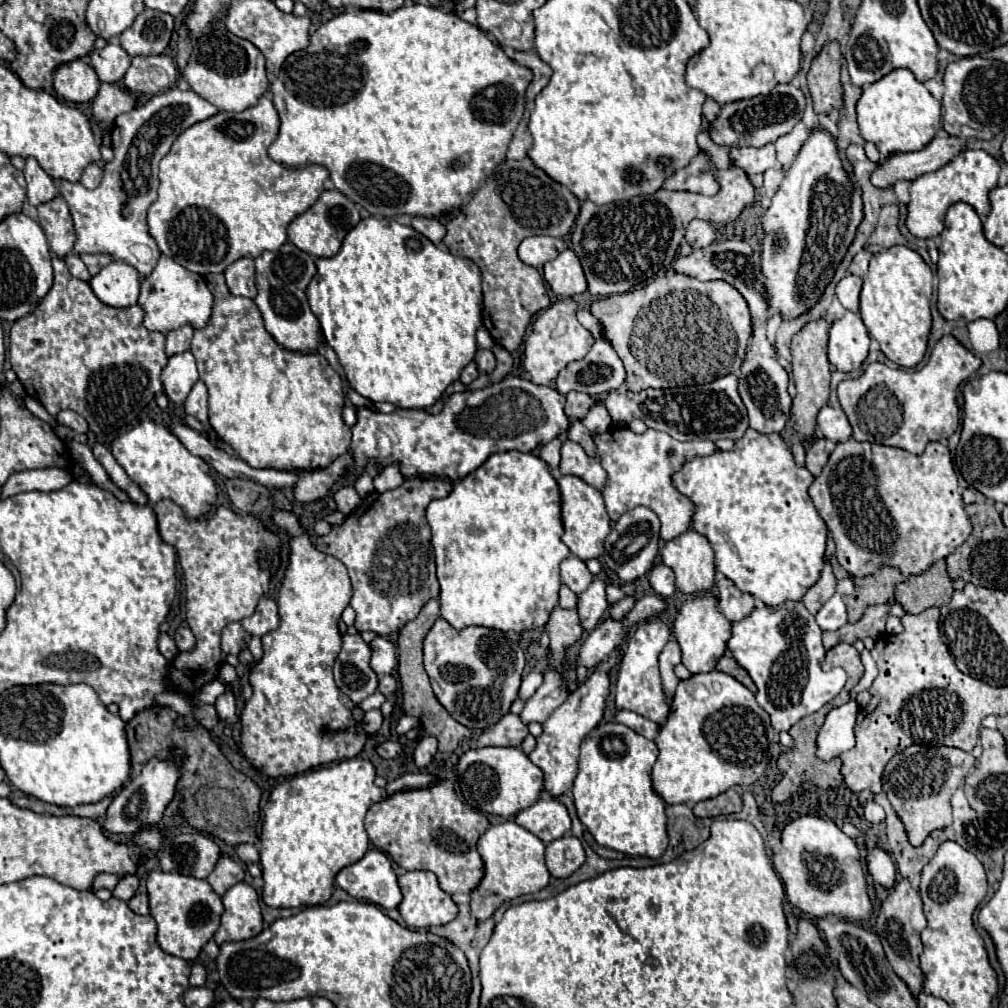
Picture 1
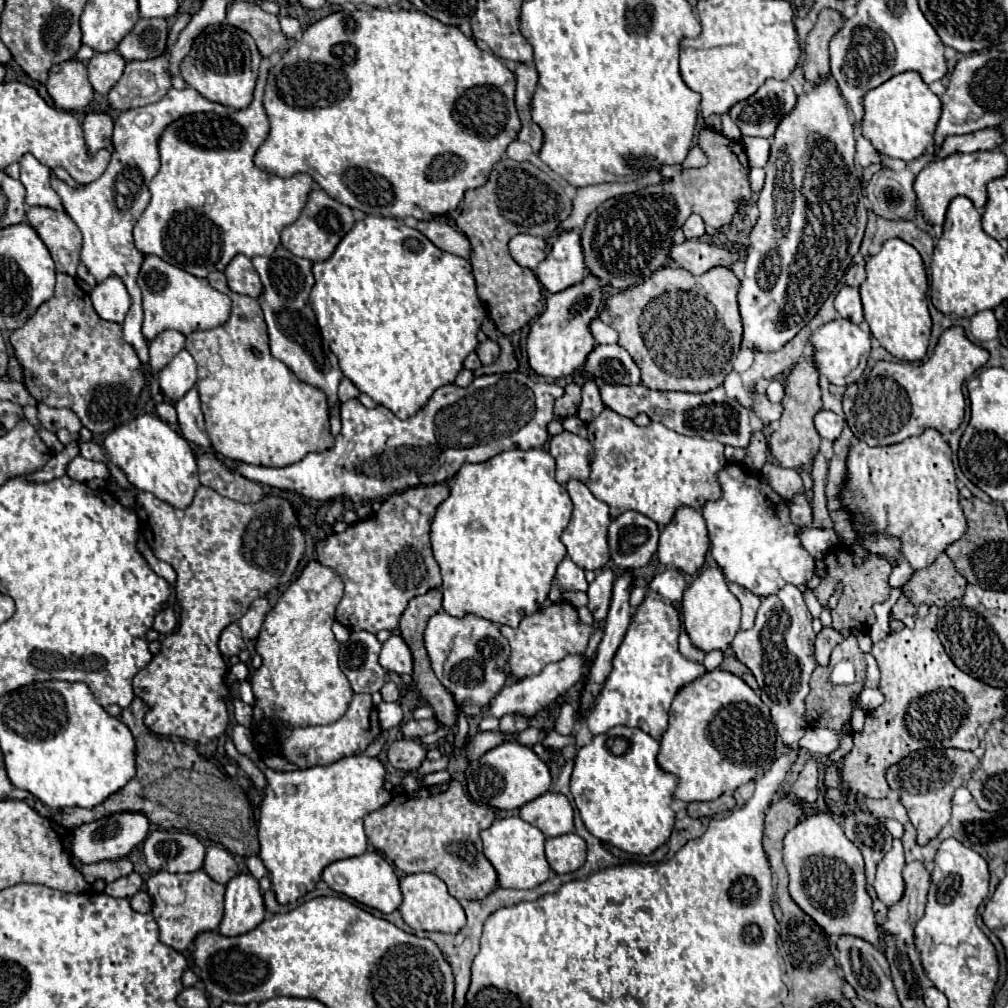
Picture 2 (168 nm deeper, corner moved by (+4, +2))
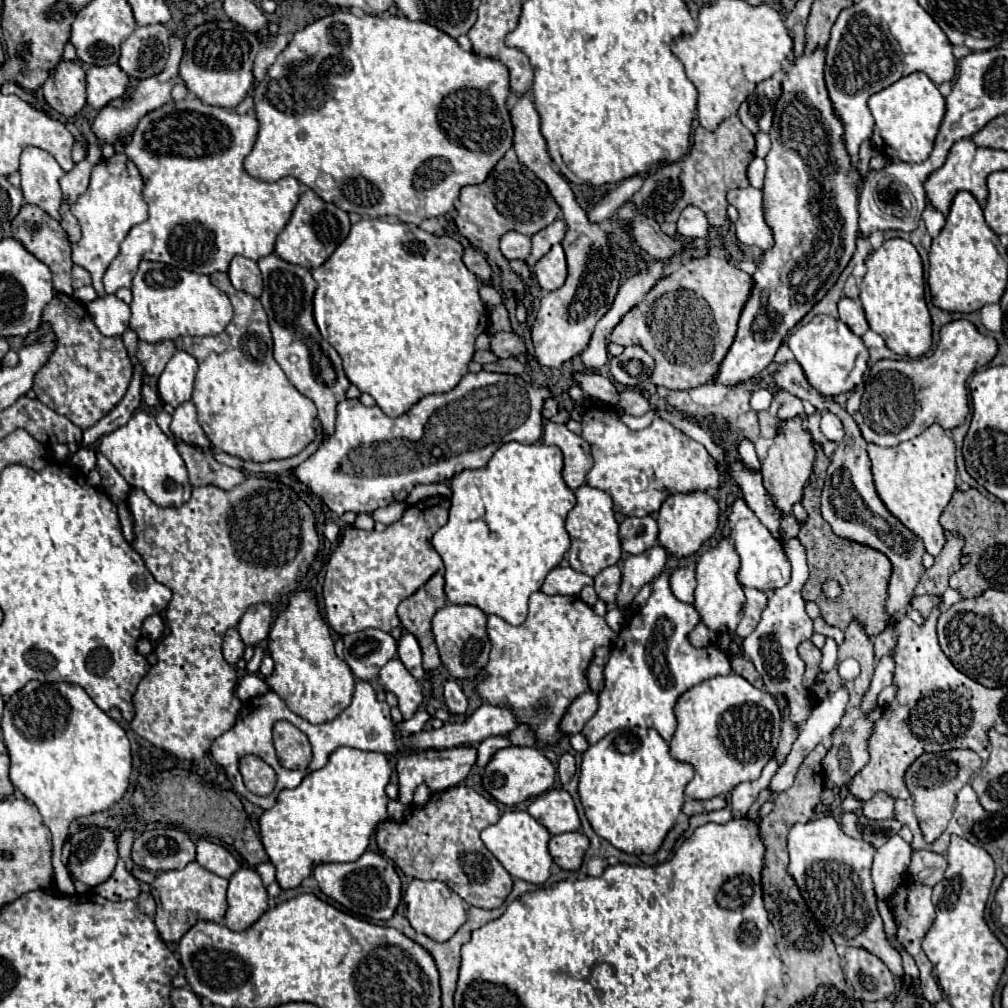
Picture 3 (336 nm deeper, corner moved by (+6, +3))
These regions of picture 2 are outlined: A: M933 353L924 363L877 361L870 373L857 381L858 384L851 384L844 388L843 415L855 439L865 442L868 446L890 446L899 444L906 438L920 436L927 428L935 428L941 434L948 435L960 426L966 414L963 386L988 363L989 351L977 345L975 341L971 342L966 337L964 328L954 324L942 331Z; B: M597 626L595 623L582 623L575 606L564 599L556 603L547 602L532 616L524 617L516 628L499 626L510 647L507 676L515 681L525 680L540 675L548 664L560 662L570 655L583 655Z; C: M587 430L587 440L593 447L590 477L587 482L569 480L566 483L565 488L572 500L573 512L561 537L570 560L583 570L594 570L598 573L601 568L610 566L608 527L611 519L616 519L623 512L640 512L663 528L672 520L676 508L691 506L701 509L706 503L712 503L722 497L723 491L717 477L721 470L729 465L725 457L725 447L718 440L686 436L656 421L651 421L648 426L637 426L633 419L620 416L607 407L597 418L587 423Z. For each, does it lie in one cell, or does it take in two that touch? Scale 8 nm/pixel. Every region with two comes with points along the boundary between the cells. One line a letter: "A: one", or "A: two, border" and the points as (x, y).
A: one
B: one
C: two, border (585, 482), (588, 489), (607, 505), (611, 518)

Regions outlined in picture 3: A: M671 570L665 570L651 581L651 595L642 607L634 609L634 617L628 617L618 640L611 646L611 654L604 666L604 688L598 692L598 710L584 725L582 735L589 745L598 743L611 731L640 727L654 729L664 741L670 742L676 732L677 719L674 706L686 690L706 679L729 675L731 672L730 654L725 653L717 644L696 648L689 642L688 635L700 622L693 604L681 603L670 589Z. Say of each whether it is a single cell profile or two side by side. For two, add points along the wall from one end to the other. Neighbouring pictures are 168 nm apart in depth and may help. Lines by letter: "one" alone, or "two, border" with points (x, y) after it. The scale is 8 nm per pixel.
A: one

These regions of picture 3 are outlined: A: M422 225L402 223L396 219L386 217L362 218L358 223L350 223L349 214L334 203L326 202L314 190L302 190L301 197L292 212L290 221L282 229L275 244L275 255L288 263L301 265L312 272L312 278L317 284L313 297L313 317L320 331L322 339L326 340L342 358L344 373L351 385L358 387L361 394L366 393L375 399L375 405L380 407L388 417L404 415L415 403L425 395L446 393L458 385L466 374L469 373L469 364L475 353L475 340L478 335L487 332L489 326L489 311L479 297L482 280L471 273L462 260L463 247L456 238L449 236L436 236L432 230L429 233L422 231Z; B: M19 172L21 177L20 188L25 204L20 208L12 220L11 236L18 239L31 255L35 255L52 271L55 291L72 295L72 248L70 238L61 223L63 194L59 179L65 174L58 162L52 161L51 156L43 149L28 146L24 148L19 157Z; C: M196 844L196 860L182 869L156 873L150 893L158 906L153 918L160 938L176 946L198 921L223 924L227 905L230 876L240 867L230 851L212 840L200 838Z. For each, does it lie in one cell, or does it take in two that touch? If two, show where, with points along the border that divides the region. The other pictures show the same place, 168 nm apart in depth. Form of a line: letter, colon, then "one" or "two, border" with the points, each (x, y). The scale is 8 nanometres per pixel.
A: two, border (351, 224), (346, 236), (327, 259), (310, 269)
B: two, border (25, 203), (28, 202), (39, 206), (58, 221)
C: two, border (194, 860), (211, 870), (228, 880)

